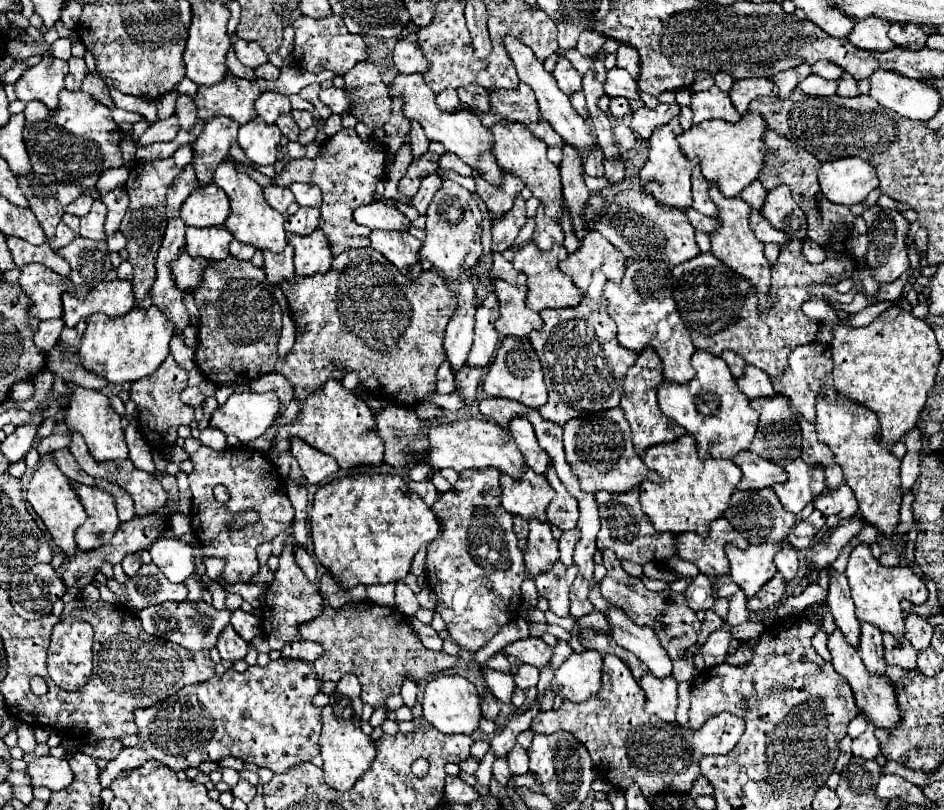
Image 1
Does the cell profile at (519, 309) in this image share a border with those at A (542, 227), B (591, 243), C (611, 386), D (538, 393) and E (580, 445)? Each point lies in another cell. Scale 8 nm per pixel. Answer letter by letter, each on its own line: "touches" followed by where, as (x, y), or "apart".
A: apart
B: apart
C: touches (540, 326)
D: touches (515, 336)
E: apart

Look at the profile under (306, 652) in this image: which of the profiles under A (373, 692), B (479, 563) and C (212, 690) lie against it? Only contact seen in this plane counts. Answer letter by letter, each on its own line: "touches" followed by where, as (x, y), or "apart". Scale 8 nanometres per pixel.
A: touches (320, 647)
B: apart
C: touches (297, 659)

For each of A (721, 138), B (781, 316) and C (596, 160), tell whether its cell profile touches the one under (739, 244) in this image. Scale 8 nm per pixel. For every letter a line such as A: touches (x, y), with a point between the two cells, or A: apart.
A: touches (721, 190)
B: touches (737, 272)
C: apart

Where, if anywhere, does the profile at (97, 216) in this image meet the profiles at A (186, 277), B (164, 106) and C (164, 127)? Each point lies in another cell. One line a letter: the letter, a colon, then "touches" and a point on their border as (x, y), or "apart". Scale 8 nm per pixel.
A: apart
B: apart
C: apart

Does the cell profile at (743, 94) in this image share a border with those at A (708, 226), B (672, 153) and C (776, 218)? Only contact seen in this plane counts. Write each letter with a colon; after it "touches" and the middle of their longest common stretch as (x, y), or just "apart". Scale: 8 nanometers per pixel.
A: apart
B: apart
C: apart

